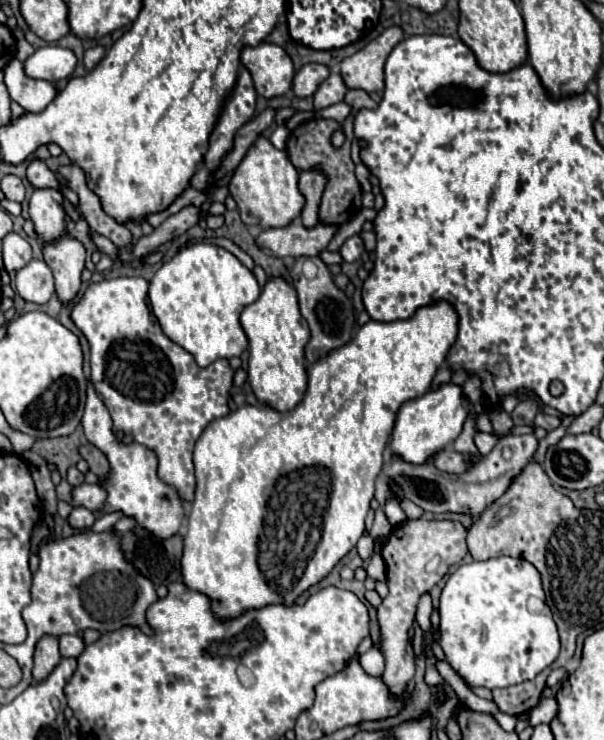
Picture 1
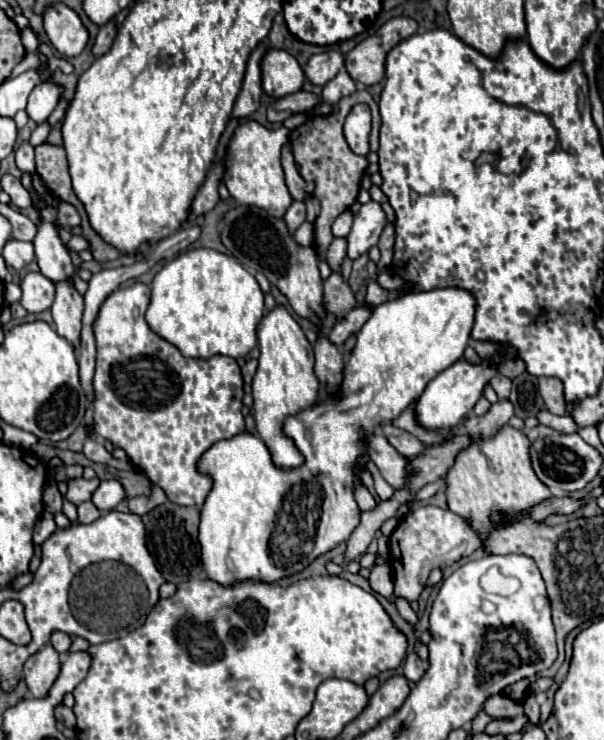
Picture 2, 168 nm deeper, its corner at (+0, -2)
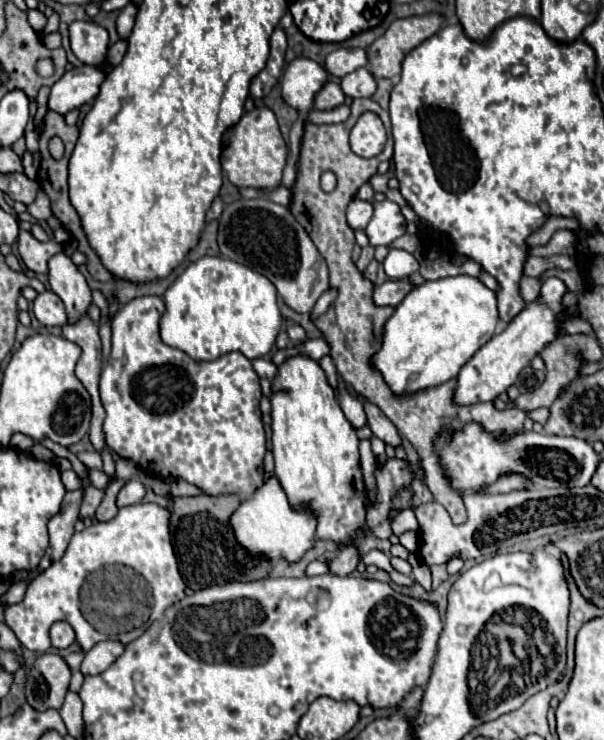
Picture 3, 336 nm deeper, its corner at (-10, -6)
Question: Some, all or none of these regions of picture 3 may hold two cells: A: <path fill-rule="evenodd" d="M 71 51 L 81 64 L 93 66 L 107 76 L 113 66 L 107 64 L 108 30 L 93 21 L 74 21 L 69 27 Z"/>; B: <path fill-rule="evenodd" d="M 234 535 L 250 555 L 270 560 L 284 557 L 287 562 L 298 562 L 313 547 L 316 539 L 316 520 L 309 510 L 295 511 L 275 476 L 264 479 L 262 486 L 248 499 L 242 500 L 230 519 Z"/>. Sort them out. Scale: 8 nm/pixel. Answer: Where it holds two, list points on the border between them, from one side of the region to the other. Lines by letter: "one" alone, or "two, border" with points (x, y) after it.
A: one
B: one

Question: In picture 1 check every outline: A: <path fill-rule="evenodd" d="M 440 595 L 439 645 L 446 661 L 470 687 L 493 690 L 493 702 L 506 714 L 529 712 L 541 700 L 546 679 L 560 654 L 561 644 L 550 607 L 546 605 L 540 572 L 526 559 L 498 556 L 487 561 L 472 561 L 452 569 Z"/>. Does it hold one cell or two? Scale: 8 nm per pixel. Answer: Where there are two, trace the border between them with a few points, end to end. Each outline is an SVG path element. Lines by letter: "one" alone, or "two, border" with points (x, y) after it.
A: two, border (550, 668), (546, 667), (530, 679), (509, 686), (497, 687), (493, 690)

